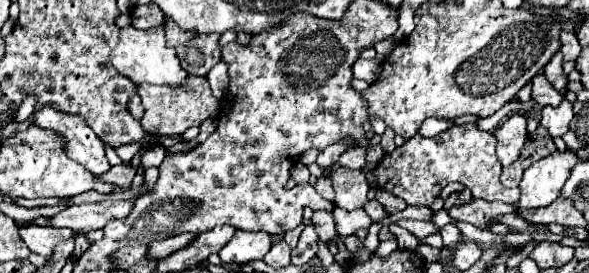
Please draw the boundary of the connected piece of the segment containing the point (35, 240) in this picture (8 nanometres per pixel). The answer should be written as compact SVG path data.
M28 223L28 225L20 227L22 241L28 245L28 249L32 253L38 253L42 257L50 257L52 247L57 245L58 241L69 239L72 235L73 231L68 228L38 226L34 223Z

